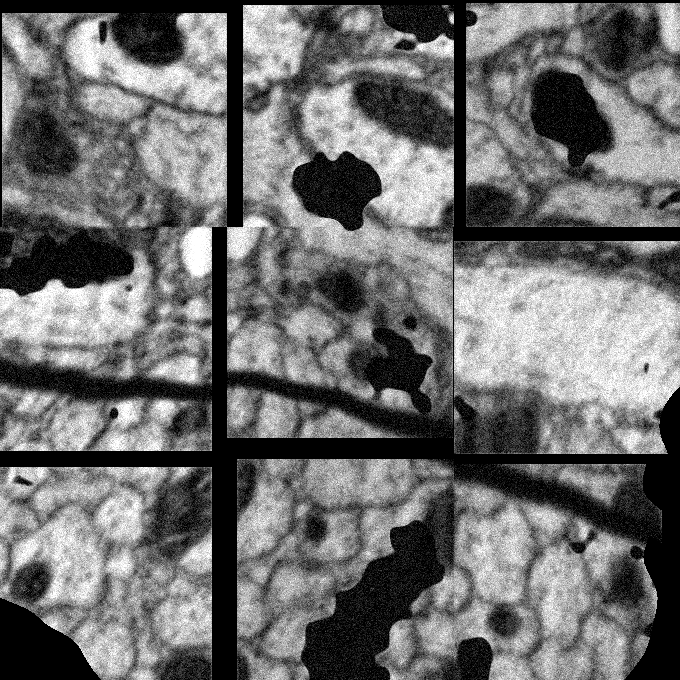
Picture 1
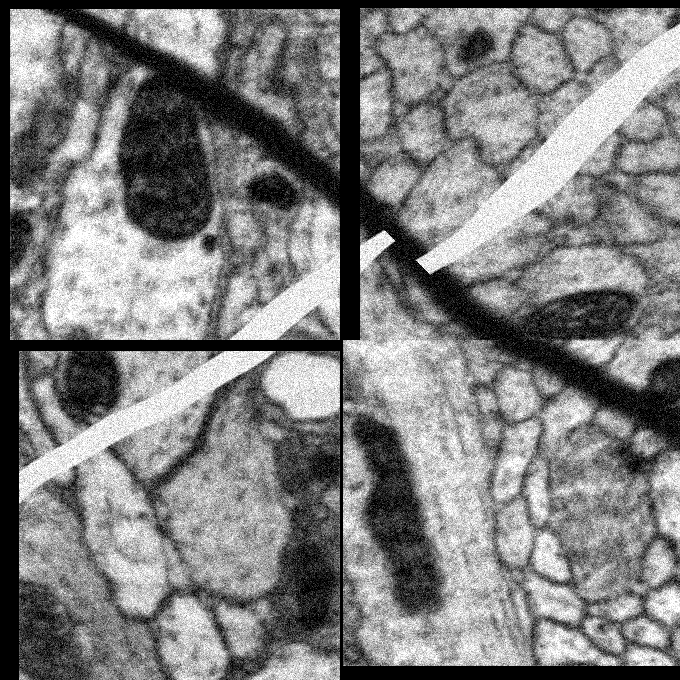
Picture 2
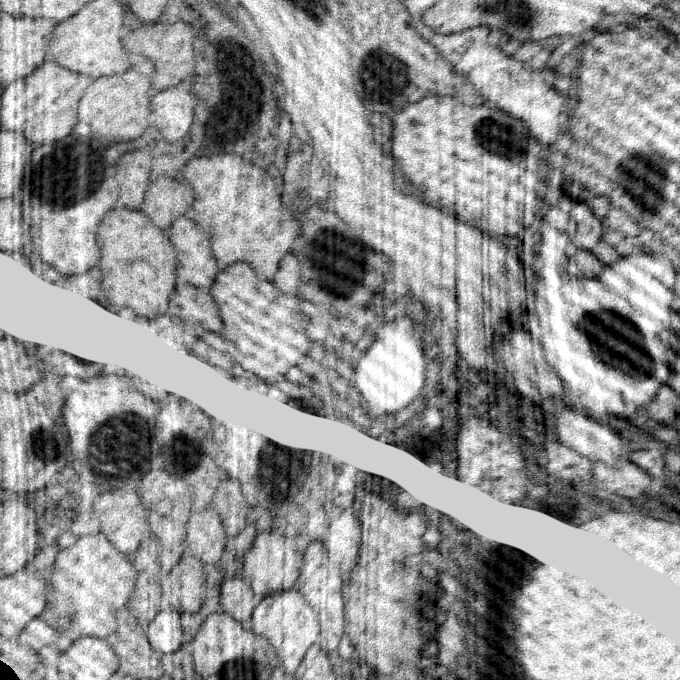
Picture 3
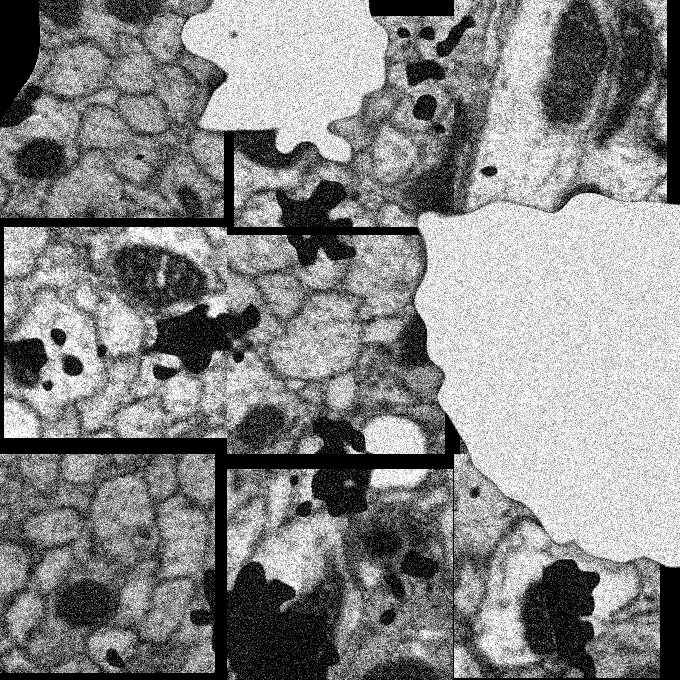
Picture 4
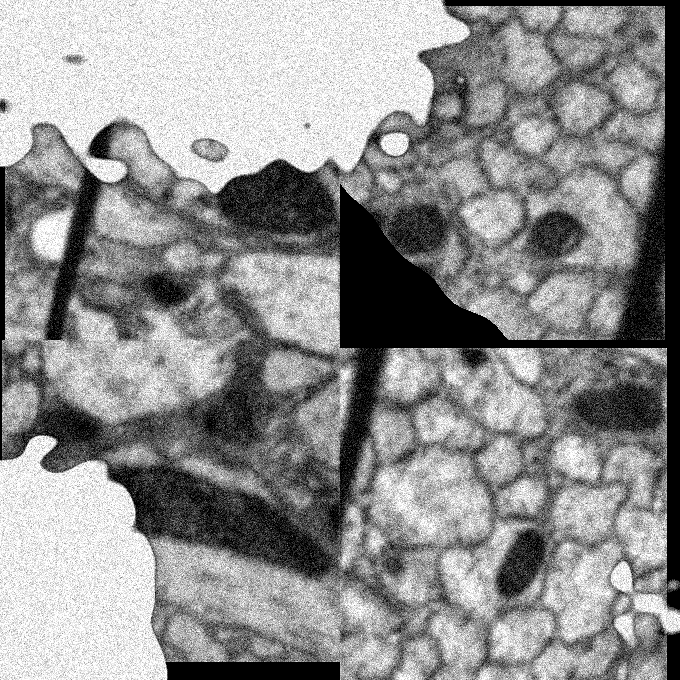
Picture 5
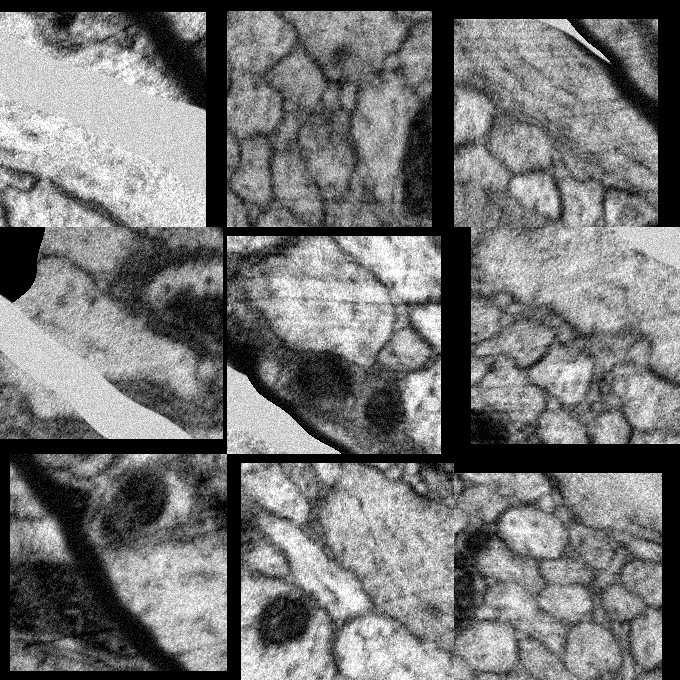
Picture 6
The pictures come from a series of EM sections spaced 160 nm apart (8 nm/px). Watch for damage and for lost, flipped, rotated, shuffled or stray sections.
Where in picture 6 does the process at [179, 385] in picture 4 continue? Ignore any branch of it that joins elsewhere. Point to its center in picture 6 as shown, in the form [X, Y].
[564, 603]

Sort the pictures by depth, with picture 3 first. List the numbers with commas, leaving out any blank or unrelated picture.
3, 4, 1, 5, 2, 6

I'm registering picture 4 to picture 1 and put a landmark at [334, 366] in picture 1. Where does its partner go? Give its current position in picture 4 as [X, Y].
[368, 297]

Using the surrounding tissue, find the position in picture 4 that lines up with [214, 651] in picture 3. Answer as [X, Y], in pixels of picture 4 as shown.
[104, 512]

